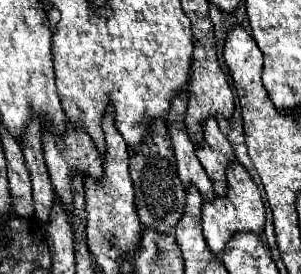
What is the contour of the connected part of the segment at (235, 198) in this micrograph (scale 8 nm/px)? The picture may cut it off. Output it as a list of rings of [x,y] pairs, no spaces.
[[[239,162],[229,164],[229,168],[227,168],[227,186],[229,186],[227,196],[225,198],[215,198],[213,202],[205,202],[203,204],[203,214],[201,214],[203,236],[207,240],[209,250],[217,258],[223,254],[225,246],[229,244],[229,240],[235,234],[241,234],[241,232],[259,234],[265,228],[265,206],[263,206],[261,194],[257,190],[255,182],[251,180],[249,172]]]

